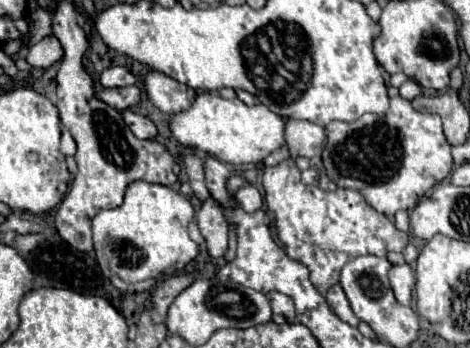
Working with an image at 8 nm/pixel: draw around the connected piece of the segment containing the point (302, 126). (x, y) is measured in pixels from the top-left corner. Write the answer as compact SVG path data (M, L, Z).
M288 120L286 122L286 144L290 148L292 158L296 156L314 156L320 154L326 144L326 132L322 126L304 120Z

